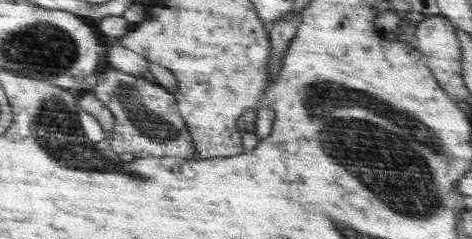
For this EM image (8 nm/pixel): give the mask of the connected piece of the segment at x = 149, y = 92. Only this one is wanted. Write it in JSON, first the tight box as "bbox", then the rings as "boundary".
{"bbox":[89,66,197,160],"boundary":[[[109,66],[96,76],[89,92],[97,96],[116,118],[114,132],[105,138],[105,146],[118,155],[130,152],[135,159],[157,156],[191,160],[197,154],[193,136],[178,108],[177,98],[166,88]]]}

